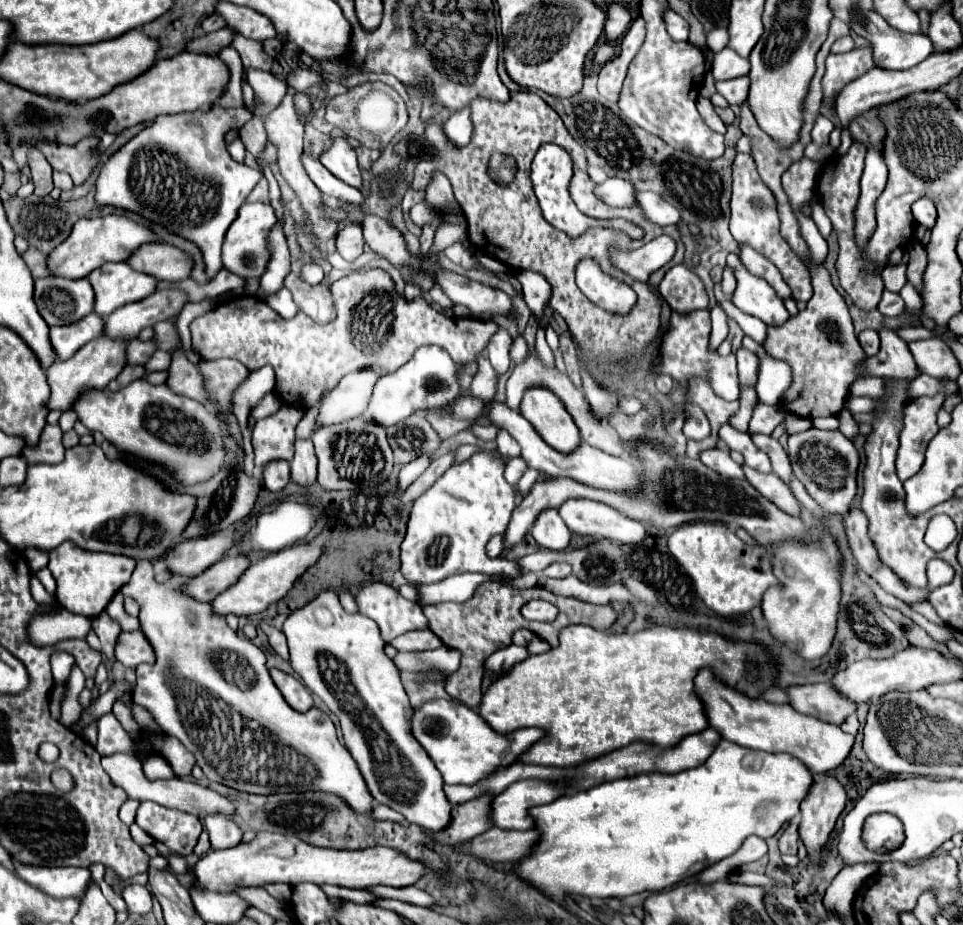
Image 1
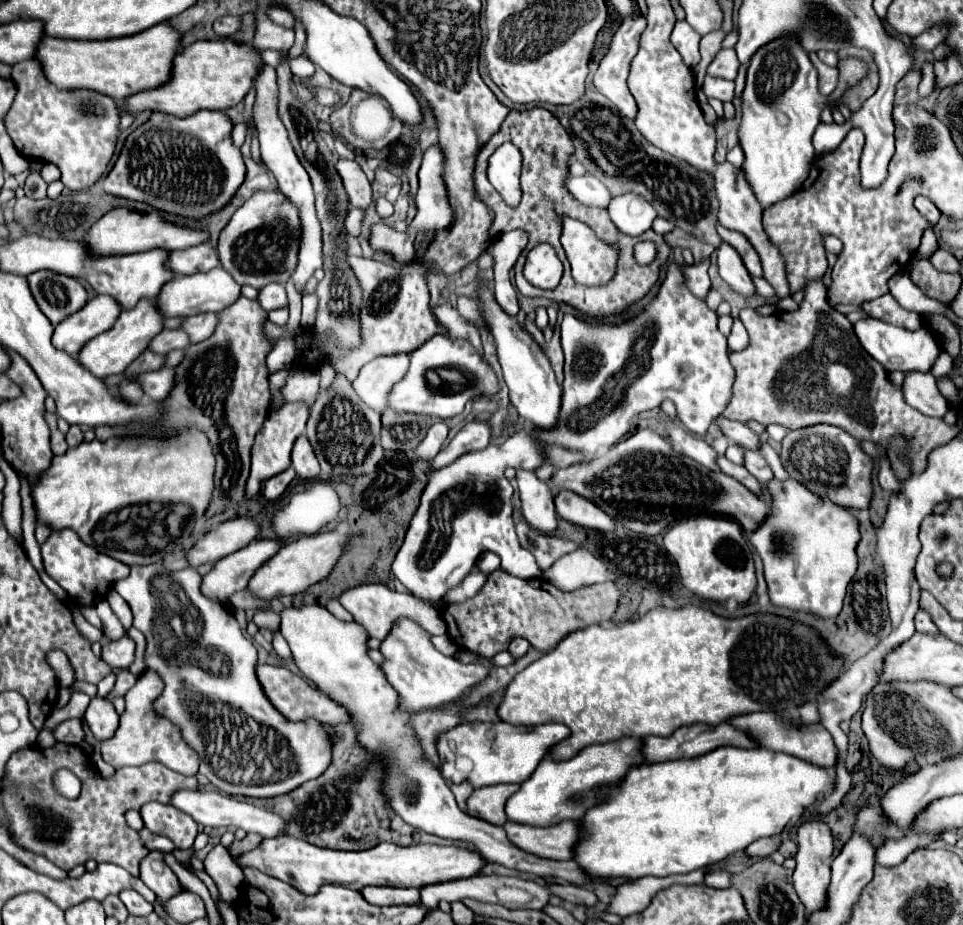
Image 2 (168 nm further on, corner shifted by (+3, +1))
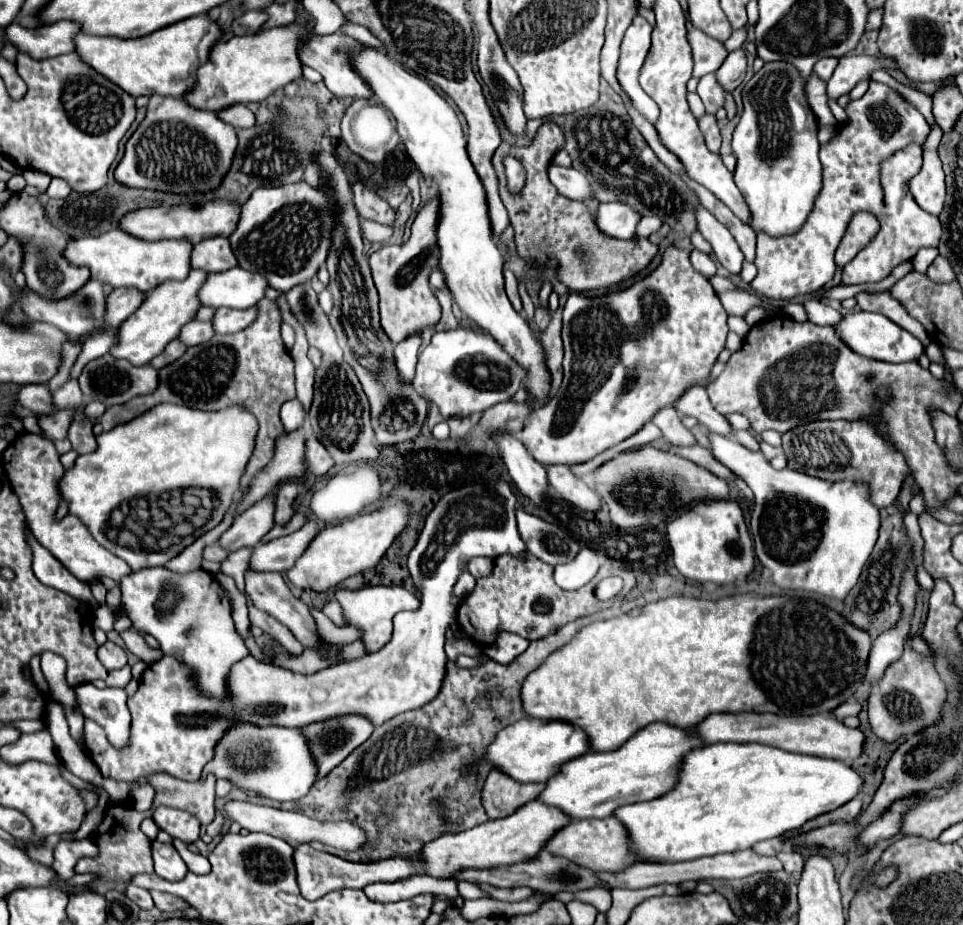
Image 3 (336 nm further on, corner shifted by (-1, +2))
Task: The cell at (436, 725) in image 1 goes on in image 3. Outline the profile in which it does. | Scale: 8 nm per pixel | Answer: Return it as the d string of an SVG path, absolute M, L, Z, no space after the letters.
M525 717L497 733L495 741L487 747L487 761L523 783L547 783L559 767L583 753L589 753L587 733L573 723L565 721L541 721Z

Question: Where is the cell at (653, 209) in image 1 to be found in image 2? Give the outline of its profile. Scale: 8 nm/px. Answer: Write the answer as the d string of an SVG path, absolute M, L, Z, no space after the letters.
M633 192L615 196L607 210L615 226L629 236L643 234L645 230L651 228L653 220L657 218L655 208L651 208L651 204L643 200L643 196L635 196Z

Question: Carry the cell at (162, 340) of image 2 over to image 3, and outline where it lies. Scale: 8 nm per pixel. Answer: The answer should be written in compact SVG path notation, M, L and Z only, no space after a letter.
M191 321L187 323L183 329L181 329L181 335L179 339L183 339L183 343L187 347L191 345L199 345L199 343L205 343L207 339L211 339L215 335L213 327L211 327L211 321Z

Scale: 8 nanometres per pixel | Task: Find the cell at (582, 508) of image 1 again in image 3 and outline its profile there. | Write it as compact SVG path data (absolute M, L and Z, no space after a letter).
M549 465L547 479L553 497L565 499L583 511L597 511L601 507L599 495L579 477L575 477L567 465Z

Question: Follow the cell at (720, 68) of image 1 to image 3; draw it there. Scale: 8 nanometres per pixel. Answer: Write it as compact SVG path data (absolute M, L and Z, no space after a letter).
M737 49L737 51L731 51L731 53L727 55L727 59L723 61L723 65L719 67L719 71L717 71L715 75L717 75L719 85L721 85L725 91L733 93L733 91L741 85L741 81L743 81L743 77L745 77L745 69L747 69L745 51L743 51L743 49Z

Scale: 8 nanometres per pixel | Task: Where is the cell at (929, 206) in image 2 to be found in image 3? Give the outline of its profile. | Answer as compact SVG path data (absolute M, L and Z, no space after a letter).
M935 125L923 147L923 167L913 179L909 179L909 191L915 197L917 205L931 215L939 215L945 201L945 175L941 159L937 155L939 141L941 129Z

